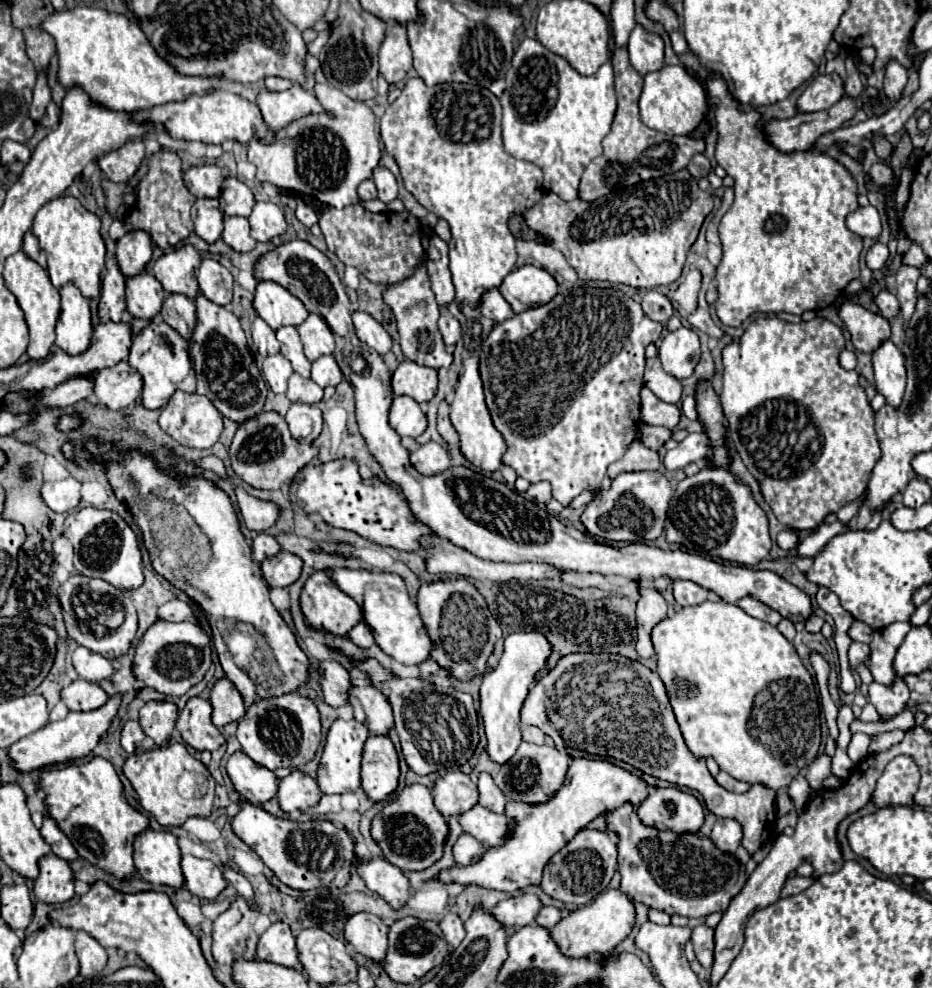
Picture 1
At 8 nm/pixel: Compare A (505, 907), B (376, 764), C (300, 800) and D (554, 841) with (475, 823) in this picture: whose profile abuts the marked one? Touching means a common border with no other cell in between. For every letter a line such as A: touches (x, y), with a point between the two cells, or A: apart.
A: apart
B: apart
C: apart
D: touches (508, 836)

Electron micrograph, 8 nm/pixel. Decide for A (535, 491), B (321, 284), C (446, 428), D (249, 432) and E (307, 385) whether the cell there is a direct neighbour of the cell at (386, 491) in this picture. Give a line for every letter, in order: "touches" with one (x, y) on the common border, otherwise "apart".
A: apart
B: touches (411, 509)
C: apart
D: touches (299, 472)
E: apart

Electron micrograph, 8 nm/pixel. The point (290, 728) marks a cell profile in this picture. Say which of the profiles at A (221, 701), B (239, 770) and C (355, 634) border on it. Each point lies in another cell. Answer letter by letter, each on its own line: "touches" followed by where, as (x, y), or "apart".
A: touches (242, 716)
B: touches (255, 761)
C: apart

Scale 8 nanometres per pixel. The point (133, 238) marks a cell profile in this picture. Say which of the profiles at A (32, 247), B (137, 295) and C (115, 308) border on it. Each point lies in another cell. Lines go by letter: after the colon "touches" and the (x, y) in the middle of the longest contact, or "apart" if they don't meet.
A: apart
B: touches (136, 274)
C: touches (120, 270)

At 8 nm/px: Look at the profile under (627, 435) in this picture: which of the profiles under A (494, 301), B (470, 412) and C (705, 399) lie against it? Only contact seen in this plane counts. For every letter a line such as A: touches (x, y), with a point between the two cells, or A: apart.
A: touches (504, 320)
B: touches (489, 411)
C: apart

